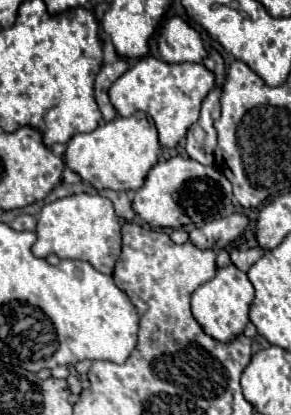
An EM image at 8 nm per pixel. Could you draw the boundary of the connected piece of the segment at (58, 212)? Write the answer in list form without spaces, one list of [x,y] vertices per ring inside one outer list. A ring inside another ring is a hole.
[[[79,193],[45,205],[37,219],[37,241],[33,245],[33,255],[47,257],[49,253],[59,255],[61,259],[89,261],[97,271],[111,275],[121,253],[121,225],[113,203],[101,195]]]

